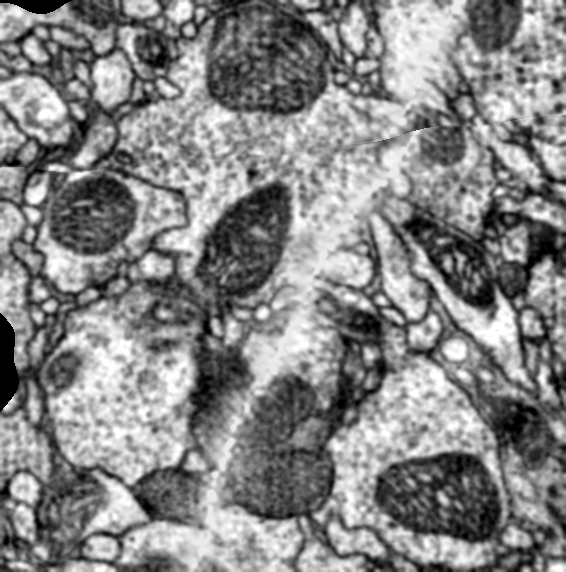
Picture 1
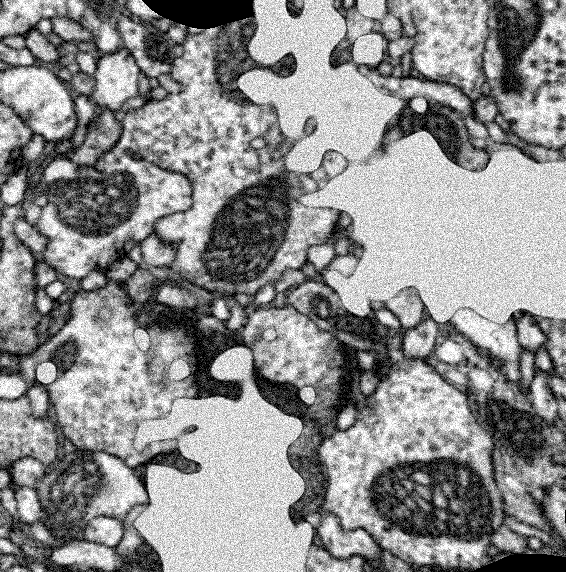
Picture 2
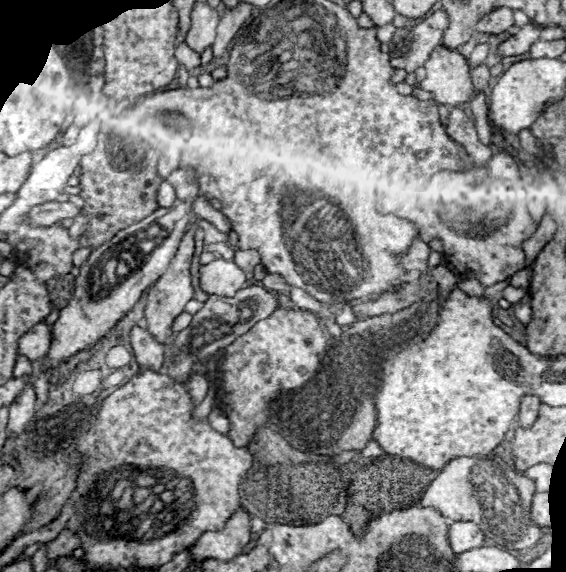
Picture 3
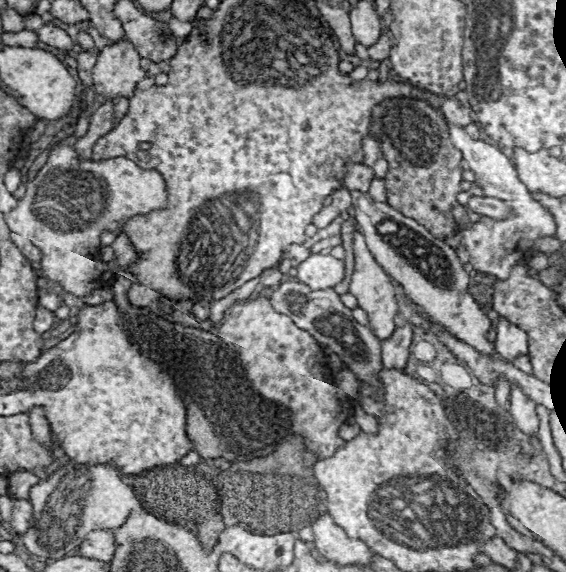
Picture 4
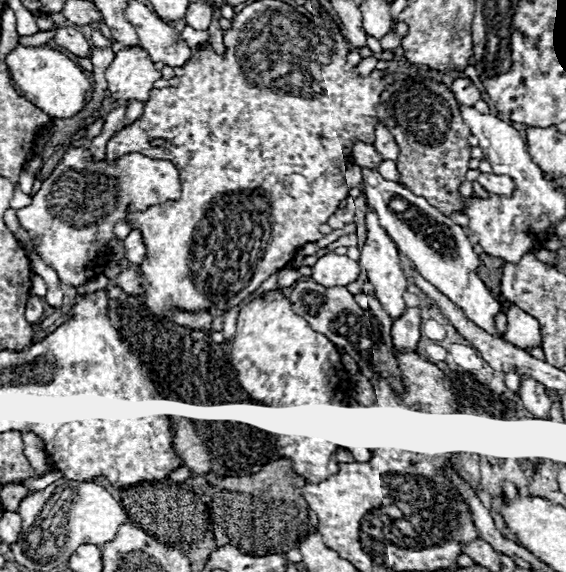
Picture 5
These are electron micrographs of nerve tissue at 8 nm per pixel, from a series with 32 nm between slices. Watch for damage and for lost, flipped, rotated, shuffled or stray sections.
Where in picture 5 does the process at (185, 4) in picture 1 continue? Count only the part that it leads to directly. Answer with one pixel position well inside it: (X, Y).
(198, 16)

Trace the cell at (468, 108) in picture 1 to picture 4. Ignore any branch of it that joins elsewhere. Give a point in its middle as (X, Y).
(455, 111)

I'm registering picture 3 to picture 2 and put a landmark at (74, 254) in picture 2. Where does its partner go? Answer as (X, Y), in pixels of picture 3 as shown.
(493, 259)

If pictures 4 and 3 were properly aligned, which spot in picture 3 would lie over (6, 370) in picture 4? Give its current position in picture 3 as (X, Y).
(559, 361)

